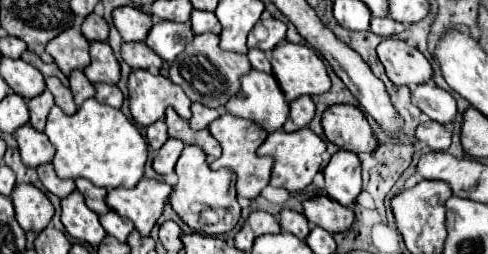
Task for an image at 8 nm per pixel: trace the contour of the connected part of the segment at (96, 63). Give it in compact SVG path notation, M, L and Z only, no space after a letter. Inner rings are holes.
M91 42L91 64L83 70L85 76L95 82L107 82L117 84L121 70L119 62L107 42Z

